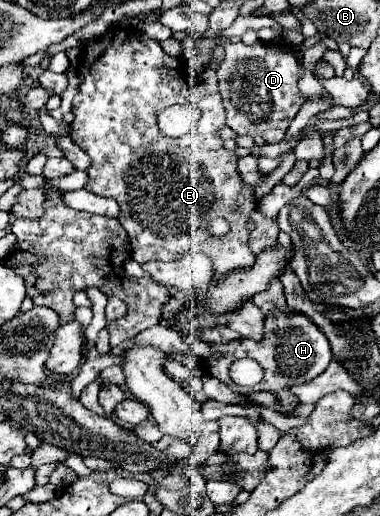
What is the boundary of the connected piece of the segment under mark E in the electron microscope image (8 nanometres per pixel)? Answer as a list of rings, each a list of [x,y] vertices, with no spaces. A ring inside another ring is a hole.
[[[111,30],[107,32],[103,38],[99,40],[93,40],[87,44],[85,48],[85,64],[81,64],[81,76],[83,76],[83,82],[73,98],[73,112],[75,112],[75,120],[71,124],[71,140],[87,152],[87,156],[91,158],[91,166],[87,170],[89,174],[89,180],[85,184],[85,190],[97,194],[97,196],[107,196],[107,198],[113,198],[117,200],[119,208],[121,208],[121,214],[119,214],[119,222],[121,226],[127,230],[129,234],[129,240],[131,240],[131,250],[133,250],[133,260],[139,262],[139,264],[145,264],[149,260],[177,260],[177,256],[181,256],[181,252],[203,252],[203,254],[209,254],[211,260],[213,260],[213,266],[215,266],[215,278],[217,276],[225,276],[225,272],[231,272],[233,268],[247,268],[249,264],[253,264],[255,256],[253,252],[249,250],[249,234],[251,230],[247,228],[247,222],[251,222],[251,212],[255,212],[255,200],[253,200],[253,194],[255,194],[255,188],[247,188],[243,186],[241,182],[241,176],[239,176],[239,170],[237,170],[237,160],[239,156],[235,152],[229,152],[223,148],[223,142],[219,142],[215,138],[213,132],[197,132],[197,136],[193,138],[169,138],[169,136],[163,136],[159,126],[157,126],[157,114],[167,108],[167,106],[173,106],[173,104],[185,104],[185,92],[189,90],[189,84],[185,82],[185,76],[181,74],[179,70],[179,60],[175,58],[169,58],[161,44],[157,40],[143,40],[139,38],[139,34],[135,34],[133,30]],[[215,218],[225,218],[231,226],[231,230],[225,234],[225,236],[211,236],[207,232],[209,224],[215,220]]]

